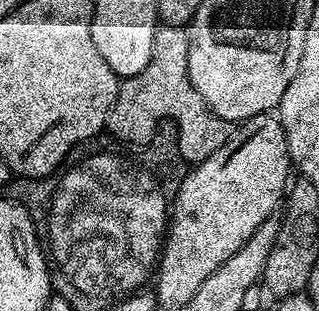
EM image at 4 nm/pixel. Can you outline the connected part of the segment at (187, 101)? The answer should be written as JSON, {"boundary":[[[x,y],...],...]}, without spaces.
{"boundary":[[[160,24],[153,35],[153,55],[145,63],[145,71],[120,80],[117,99],[107,116],[106,132],[117,141],[143,141],[151,133],[151,125],[159,121],[159,113],[179,117],[179,134],[187,157],[209,159],[213,151],[227,145],[233,129],[228,121],[216,115],[197,95],[197,87],[189,79],[189,35],[182,25]]]}

